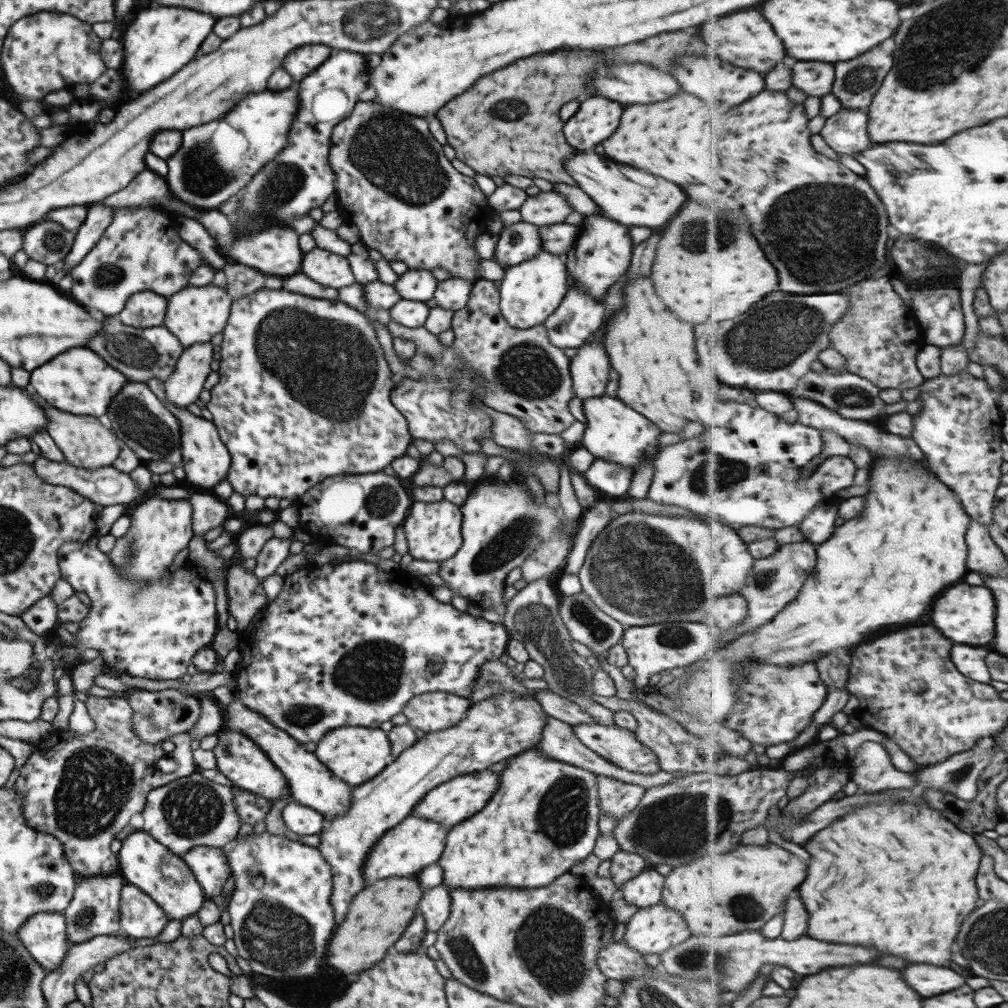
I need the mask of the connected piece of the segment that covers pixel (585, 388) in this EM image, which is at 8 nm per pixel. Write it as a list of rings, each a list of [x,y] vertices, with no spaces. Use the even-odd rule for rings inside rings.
[[[586,342],[570,360],[574,394],[584,401],[602,396],[608,384],[610,362],[604,348],[603,342]]]

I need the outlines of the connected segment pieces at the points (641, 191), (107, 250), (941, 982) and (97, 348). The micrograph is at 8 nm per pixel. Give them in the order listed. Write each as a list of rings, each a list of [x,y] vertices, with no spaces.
[[[576,154],[566,162],[568,174],[576,180],[576,184],[602,208],[602,212],[626,226],[644,226],[644,228],[664,228],[672,216],[684,206],[686,194],[672,182],[664,178],[656,178],[654,186],[642,186],[630,178],[630,174],[622,172],[622,164],[616,164],[608,158],[600,158],[598,154]]]
[[[114,208],[112,222],[98,243],[72,268],[72,288],[66,293],[77,305],[100,310],[106,316],[120,314],[132,295],[152,291],[170,296],[188,286],[192,273],[204,264],[200,252],[179,236],[182,218],[159,209]]]
[[[916,964],[910,966],[904,976],[908,976],[908,984],[916,988],[922,996],[938,996],[950,990],[956,990],[966,984],[966,978],[952,968],[940,968],[932,964]]]
[[[106,318],[102,332],[88,340],[86,348],[102,356],[108,364],[120,370],[132,382],[146,382],[150,379],[160,379],[162,382],[170,378],[176,367],[178,357],[182,355],[184,346],[172,336],[166,328],[130,328],[120,324],[116,318]]]

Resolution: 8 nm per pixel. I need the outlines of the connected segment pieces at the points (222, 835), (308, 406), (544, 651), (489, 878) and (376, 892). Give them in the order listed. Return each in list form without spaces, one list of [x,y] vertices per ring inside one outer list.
[[[199,772],[153,789],[141,813],[144,818],[141,830],[179,856],[196,846],[228,847],[239,836],[241,825],[231,788],[207,780]]]
[[[266,287],[251,294],[250,298],[238,299],[231,303],[230,316],[223,330],[223,340],[218,347],[217,355],[220,358],[220,381],[210,389],[210,402],[206,407],[212,413],[219,438],[224,440],[226,448],[232,456],[232,468],[228,472],[228,482],[233,492],[238,492],[246,499],[252,494],[260,498],[288,498],[297,501],[306,491],[325,478],[338,474],[366,474],[366,472],[380,472],[395,458],[406,455],[408,446],[414,442],[408,422],[400,410],[392,404],[392,387],[395,386],[395,377],[384,358],[384,348],[378,342],[376,330],[367,314],[354,310],[340,301],[330,301],[318,298],[309,298],[303,294],[296,294],[287,290],[268,289]]]
[[[540,578],[527,583],[508,601],[501,623],[506,627],[510,638],[525,645],[529,659],[543,667],[543,679],[548,683],[550,691],[567,699],[581,701],[591,692],[593,662],[578,656],[572,648],[572,636],[562,622],[559,604],[560,598],[556,596],[548,578]]]
[[[530,748],[522,754],[506,760],[507,766],[500,772],[502,776],[500,787],[492,794],[488,804],[474,814],[469,816],[452,829],[448,830],[444,852],[437,860],[438,864],[444,870],[443,885],[447,888],[464,888],[464,890],[476,890],[476,888],[542,888],[552,884],[556,878],[569,872],[569,868],[584,860],[590,853],[594,852],[594,845],[599,835],[599,808],[598,808],[598,791],[596,787],[597,776],[595,774],[578,768],[574,764],[566,764],[560,760],[544,756],[544,752],[538,748]]]
[[[391,877],[366,884],[354,896],[348,908],[348,916],[342,924],[336,926],[334,940],[328,942],[328,964],[342,974],[352,974],[372,968],[384,958],[384,952],[400,939],[404,929],[419,910],[418,904],[424,895],[424,888],[416,877]]]

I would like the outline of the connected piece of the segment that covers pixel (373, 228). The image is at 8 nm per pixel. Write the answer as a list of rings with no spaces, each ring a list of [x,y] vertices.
[[[358,101],[356,105],[354,105],[350,116],[336,124],[331,134],[329,164],[337,177],[335,192],[339,207],[338,211],[345,220],[351,222],[358,228],[361,237],[360,242],[366,245],[368,249],[372,248],[372,250],[378,250],[385,260],[400,260],[408,266],[409,270],[432,271],[434,268],[444,268],[444,270],[448,270],[454,278],[475,283],[481,279],[480,275],[478,275],[478,262],[480,262],[482,258],[478,255],[478,251],[476,251],[476,247],[474,247],[474,242],[476,242],[476,238],[478,238],[480,234],[488,234],[488,220],[497,213],[493,212],[489,207],[489,197],[480,190],[475,180],[470,178],[470,176],[460,174],[458,170],[453,168],[451,161],[444,155],[444,150],[442,150],[443,146],[436,138],[432,138],[432,133],[428,128],[429,122],[426,122],[424,118],[416,118],[416,116],[410,116],[410,114],[402,114],[402,112],[396,112],[396,110],[390,110],[390,108],[376,106],[376,102],[373,101]]]

